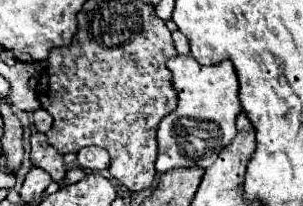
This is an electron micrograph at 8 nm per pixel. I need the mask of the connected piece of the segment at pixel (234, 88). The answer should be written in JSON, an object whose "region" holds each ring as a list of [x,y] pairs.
{"region":[[[176,56],[166,66],[172,70],[172,88],[178,94],[178,106],[158,126],[156,170],[162,174],[174,168],[210,168],[220,150],[234,138],[234,122],[242,112],[236,70],[228,60],[216,66],[202,66],[192,56]]]}

